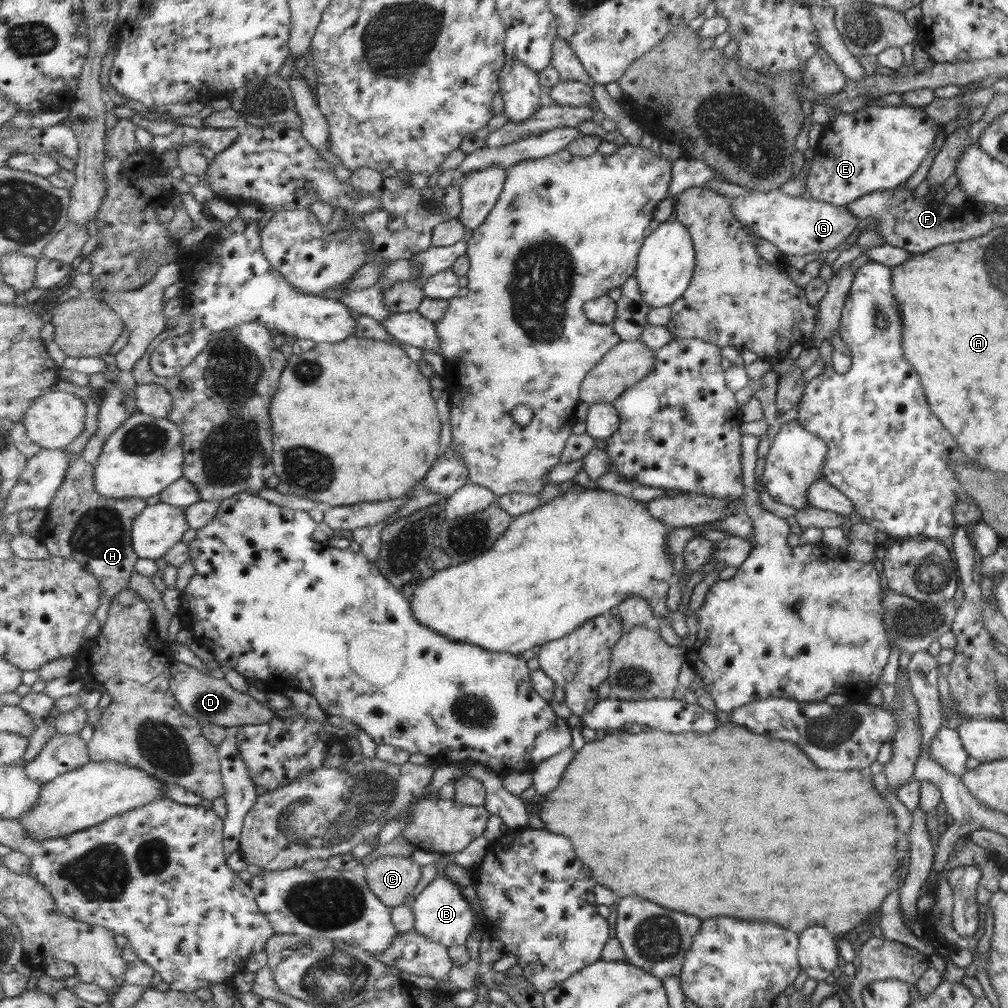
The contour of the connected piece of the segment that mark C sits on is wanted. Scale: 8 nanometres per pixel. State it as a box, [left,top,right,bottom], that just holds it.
[363,855,423,907]

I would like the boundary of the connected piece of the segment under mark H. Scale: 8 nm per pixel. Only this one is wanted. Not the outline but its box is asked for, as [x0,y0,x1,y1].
[39,397,153,626]

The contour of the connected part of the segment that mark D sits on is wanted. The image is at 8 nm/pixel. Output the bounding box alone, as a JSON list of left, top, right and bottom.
[170,660,277,729]

